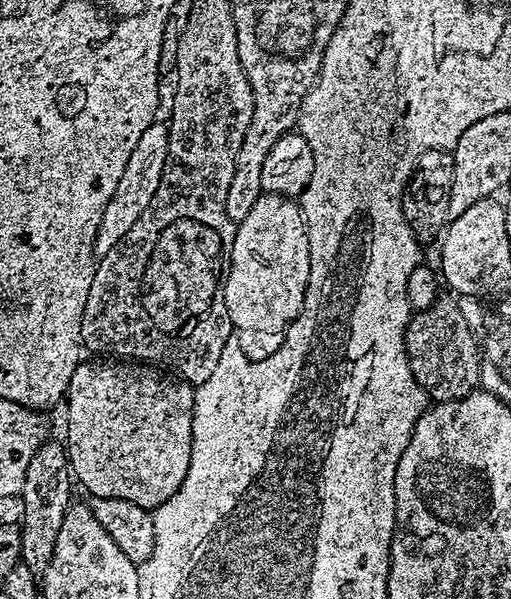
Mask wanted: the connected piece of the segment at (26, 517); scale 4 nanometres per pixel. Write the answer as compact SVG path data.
M46 441L40 445L25 473L21 494L21 501L23 501L21 563L37 577L41 577L45 569L49 569L49 561L53 561L53 545L57 545L57 533L65 521L67 508L73 503L71 483L73 487L73 476L71 465L67 462L66 446L62 442L53 443L53 441Z

